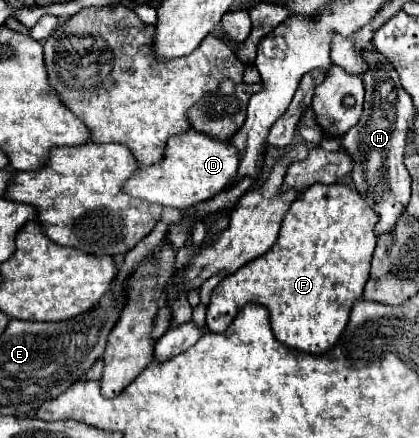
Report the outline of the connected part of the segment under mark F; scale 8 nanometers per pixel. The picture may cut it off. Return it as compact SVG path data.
M312 184L292 202L276 244L214 288L206 312L208 330L224 332L244 304L258 302L270 310L276 340L306 354L328 352L346 328L354 302L362 298L378 220L358 190L344 184Z

